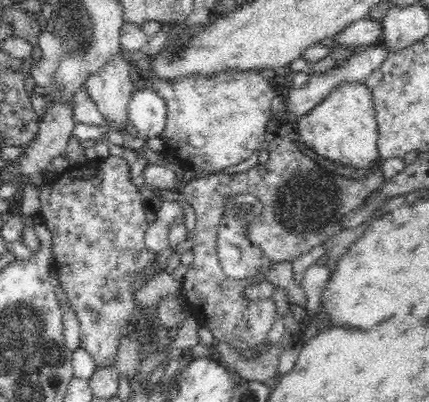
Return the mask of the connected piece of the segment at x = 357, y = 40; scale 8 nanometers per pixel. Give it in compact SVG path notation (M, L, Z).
M366 17L348 25L344 31L336 35L332 43L338 43L344 48L359 45L369 46L382 40L382 31L380 21L374 21L370 17Z

